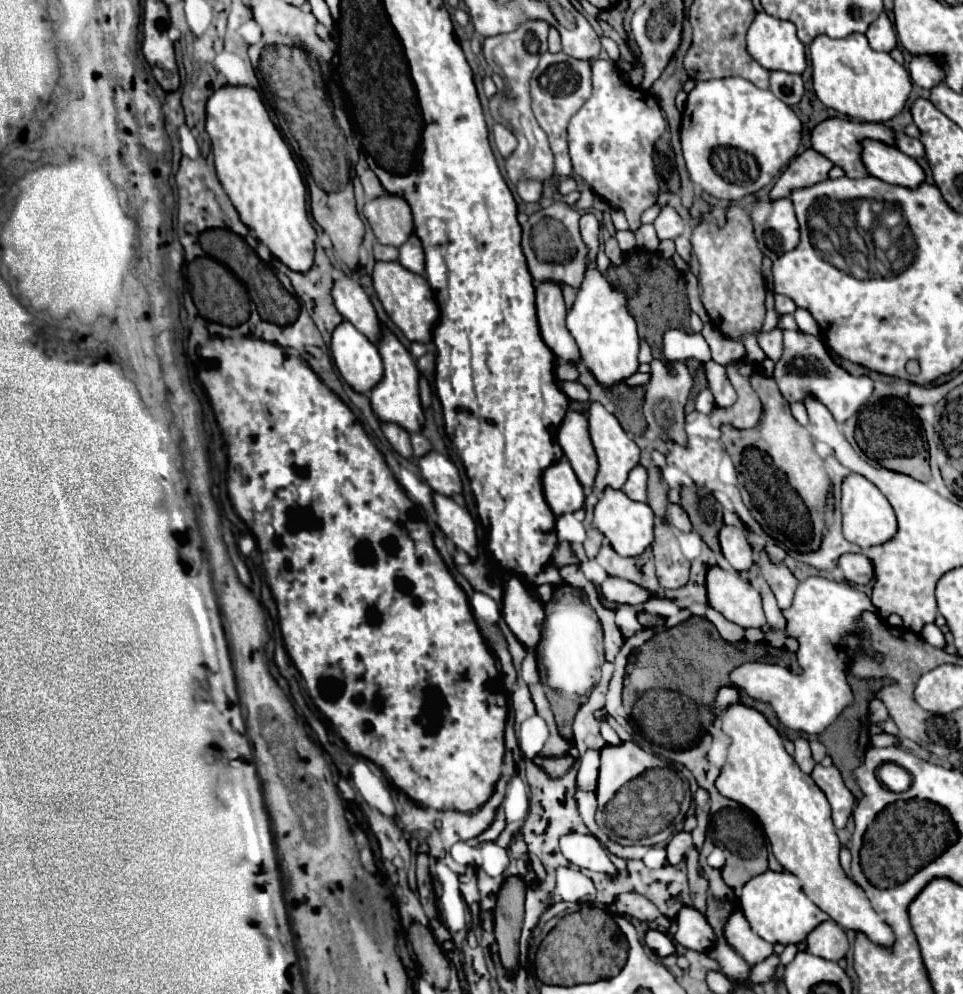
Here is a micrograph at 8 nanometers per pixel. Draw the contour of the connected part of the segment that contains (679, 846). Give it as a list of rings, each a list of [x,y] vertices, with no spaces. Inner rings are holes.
[[[679,832],[671,838],[671,842],[667,844],[667,862],[669,864],[679,864],[685,858],[687,848],[691,848],[691,834],[689,832]]]

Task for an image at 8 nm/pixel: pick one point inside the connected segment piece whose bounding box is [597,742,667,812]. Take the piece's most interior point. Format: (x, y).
(619, 764)

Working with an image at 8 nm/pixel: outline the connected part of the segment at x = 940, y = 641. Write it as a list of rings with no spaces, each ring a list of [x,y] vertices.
[[[925,624],[923,630],[921,630],[921,636],[923,636],[931,646],[937,646],[937,648],[943,648],[943,646],[945,646],[943,632],[941,632],[935,624]]]

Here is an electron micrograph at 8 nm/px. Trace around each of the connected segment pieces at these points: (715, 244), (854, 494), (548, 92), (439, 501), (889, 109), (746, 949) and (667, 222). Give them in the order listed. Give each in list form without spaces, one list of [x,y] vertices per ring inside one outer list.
[[[729,208],[727,210],[727,224],[719,228],[715,222],[699,222],[693,228],[691,236],[693,252],[699,260],[699,286],[701,286],[701,302],[711,314],[713,326],[719,328],[719,332],[729,340],[739,340],[749,332],[759,332],[765,320],[765,280],[761,276],[761,260],[763,254],[757,246],[757,238],[753,232],[751,218],[741,208]]]
[[[851,474],[851,476],[847,476],[847,478],[843,480],[841,512],[843,512],[843,534],[845,534],[845,538],[847,538],[849,542],[853,542],[853,544],[857,544],[857,546],[865,548],[863,552],[867,552],[867,548],[871,548],[871,546],[885,544],[885,542],[893,540],[893,538],[895,538],[895,534],[897,534],[897,518],[895,518],[895,512],[893,512],[893,508],[891,508],[889,500],[881,494],[881,490],[879,490],[873,482],[869,482],[869,480],[867,480],[867,478],[863,478],[863,476]]]
[[[545,52],[541,56],[539,68],[531,78],[531,98],[533,98],[533,114],[539,122],[539,126],[543,128],[543,132],[547,134],[547,138],[551,140],[551,150],[555,156],[555,174],[557,176],[567,176],[571,174],[571,160],[569,160],[569,152],[567,152],[567,124],[571,120],[571,116],[587,102],[587,98],[591,96],[591,62],[587,60],[577,60],[571,58],[563,52],[551,54]]]
[[[433,494],[441,532],[471,558],[477,558],[477,526],[467,510],[443,494]]]
[[[851,34],[843,40],[817,36],[811,44],[811,66],[817,98],[853,120],[887,122],[905,108],[911,94],[909,72],[887,52],[871,50],[865,34]]]
[[[733,910],[723,926],[723,936],[727,944],[749,964],[755,966],[773,954],[773,946],[757,936],[747,924],[741,910]]]
[[[663,206],[659,216],[655,218],[653,222],[655,230],[657,230],[657,236],[659,240],[665,240],[665,238],[677,238],[685,232],[685,222],[681,220],[681,216],[675,212],[675,208],[671,206]]]

